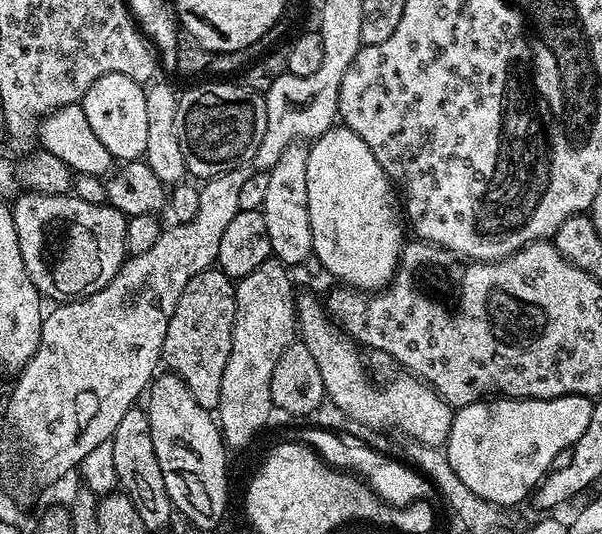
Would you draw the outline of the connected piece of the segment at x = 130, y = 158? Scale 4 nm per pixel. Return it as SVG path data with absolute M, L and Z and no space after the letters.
M105 74L97 78L88 88L88 92L82 97L81 105L84 108L84 116L88 116L88 125L92 127L92 132L96 132L96 137L100 139L100 144L108 148L108 152L115 160L123 163L133 162L141 159L148 148L148 119L146 113L146 92L143 83L132 80L123 74Z

